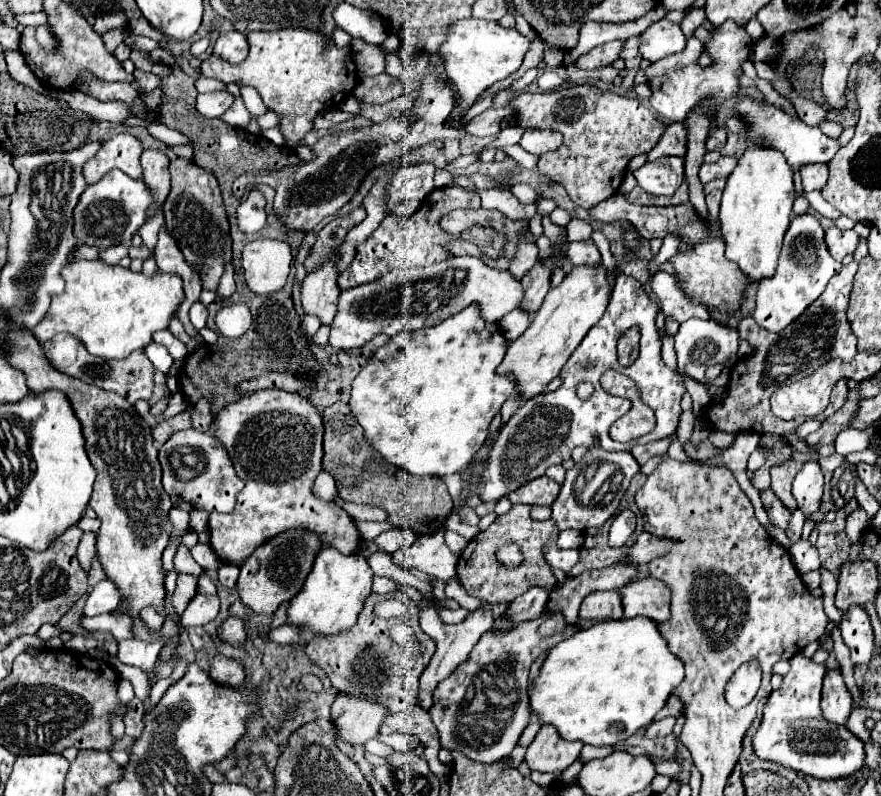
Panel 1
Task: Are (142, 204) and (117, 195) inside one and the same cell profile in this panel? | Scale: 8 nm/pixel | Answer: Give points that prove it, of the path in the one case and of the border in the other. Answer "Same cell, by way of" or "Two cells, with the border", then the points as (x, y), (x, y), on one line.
Same cell, by way of (135, 190), (118, 185)

